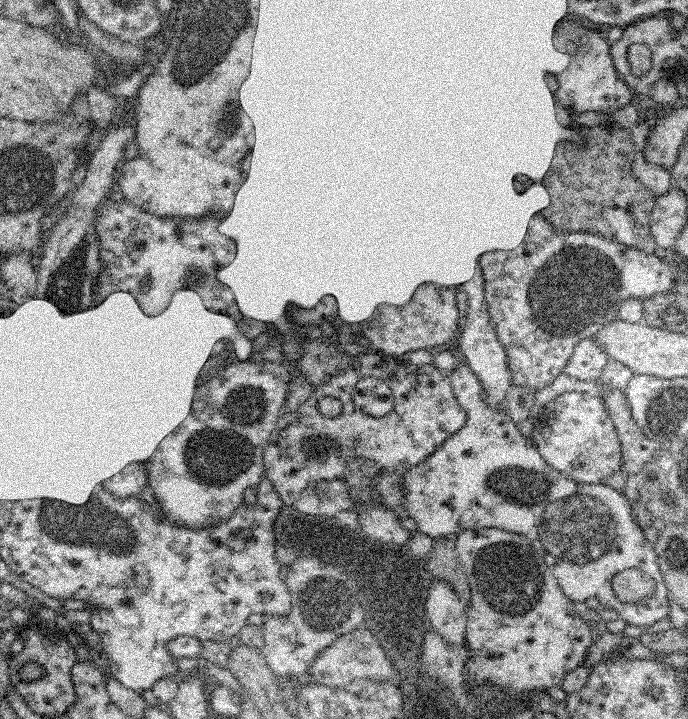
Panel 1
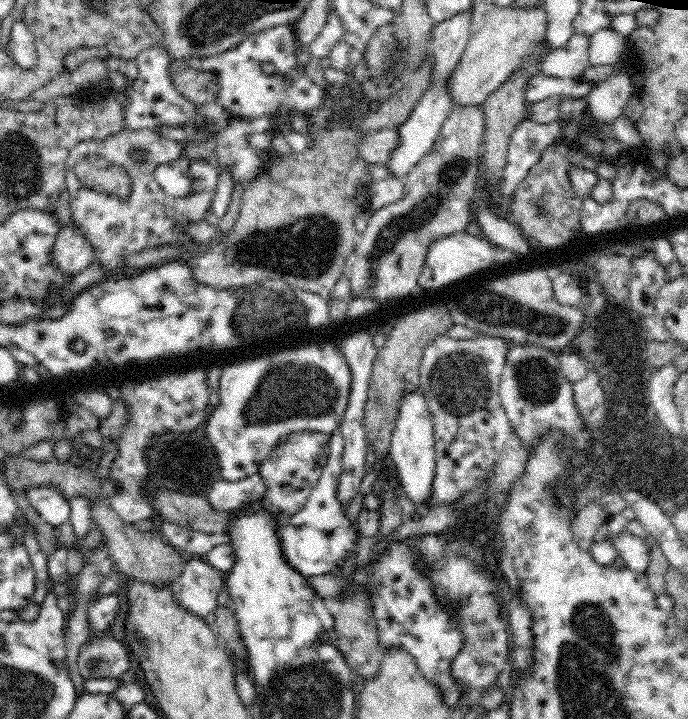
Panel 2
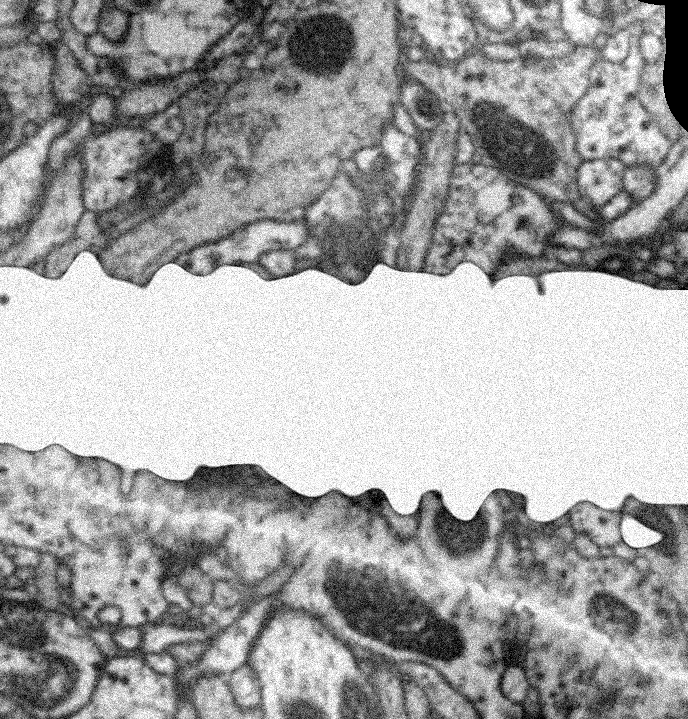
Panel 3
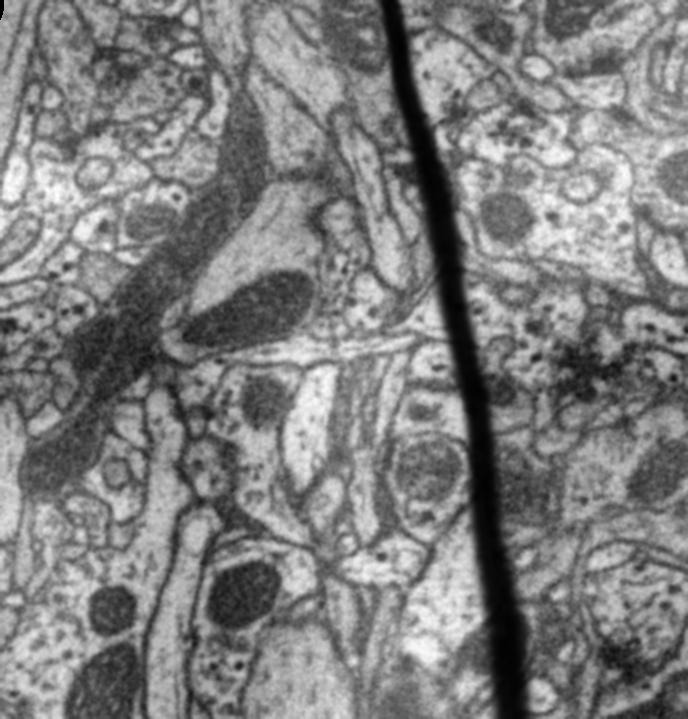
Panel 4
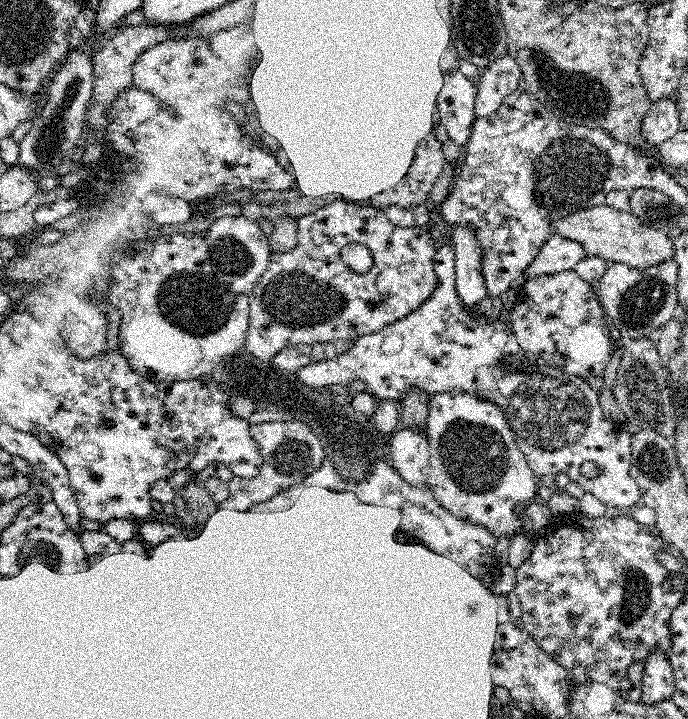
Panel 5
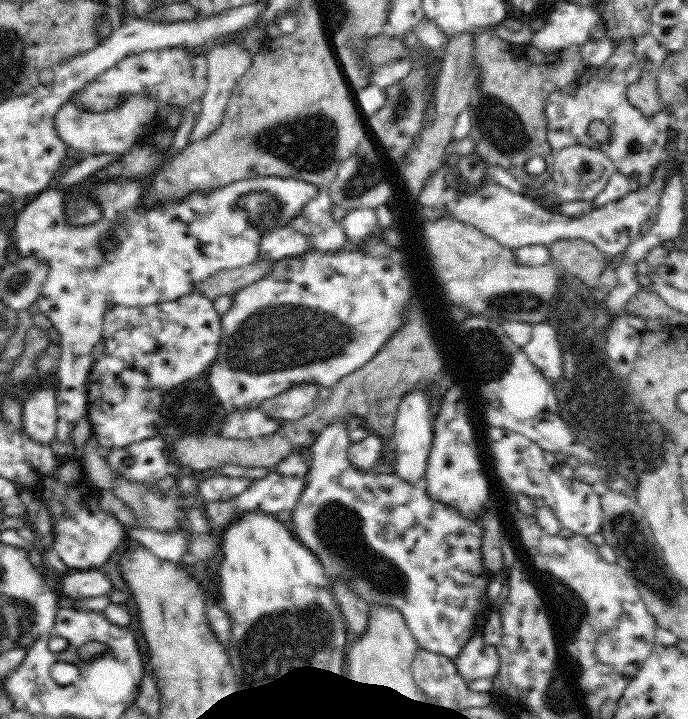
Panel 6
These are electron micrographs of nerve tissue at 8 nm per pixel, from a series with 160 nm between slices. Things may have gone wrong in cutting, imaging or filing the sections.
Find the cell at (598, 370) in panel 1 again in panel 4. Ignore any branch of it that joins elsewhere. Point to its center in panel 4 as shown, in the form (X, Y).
(245, 411)

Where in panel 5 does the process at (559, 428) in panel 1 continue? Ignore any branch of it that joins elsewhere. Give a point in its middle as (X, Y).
(557, 317)

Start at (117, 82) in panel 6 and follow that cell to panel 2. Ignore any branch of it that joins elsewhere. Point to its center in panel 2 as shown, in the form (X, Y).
(114, 228)

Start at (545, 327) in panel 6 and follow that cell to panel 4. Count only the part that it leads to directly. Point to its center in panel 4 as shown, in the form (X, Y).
(127, 420)

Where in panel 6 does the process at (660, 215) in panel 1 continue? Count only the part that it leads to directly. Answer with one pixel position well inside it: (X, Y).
(579, 173)

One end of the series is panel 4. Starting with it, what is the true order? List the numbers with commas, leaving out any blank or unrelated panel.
4, 2, 6, 3, 5, 1

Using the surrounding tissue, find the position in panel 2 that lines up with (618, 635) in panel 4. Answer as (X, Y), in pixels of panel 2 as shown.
(33, 593)

